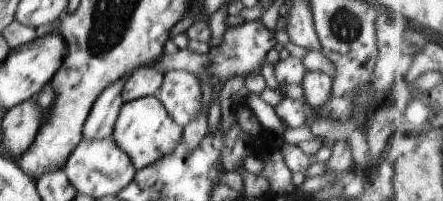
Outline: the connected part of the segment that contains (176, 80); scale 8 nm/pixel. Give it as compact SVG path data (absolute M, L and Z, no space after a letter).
M184 70L167 71L163 76L157 97L175 124L183 129L203 108L200 82Z

